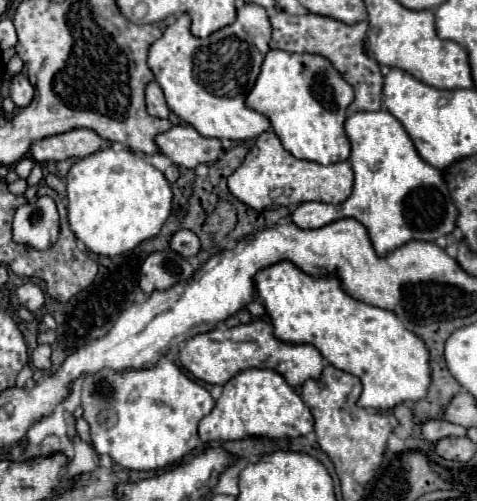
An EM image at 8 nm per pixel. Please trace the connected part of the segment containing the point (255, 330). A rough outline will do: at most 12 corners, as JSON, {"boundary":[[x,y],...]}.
{"boundary":[[258,319],[188,339],[178,353],[196,379],[224,385],[272,369],[290,387],[318,379],[314,345],[290,345]]}

